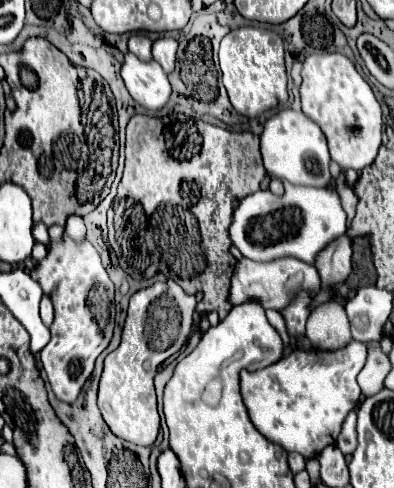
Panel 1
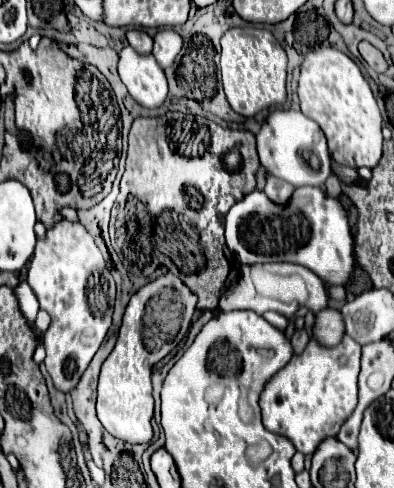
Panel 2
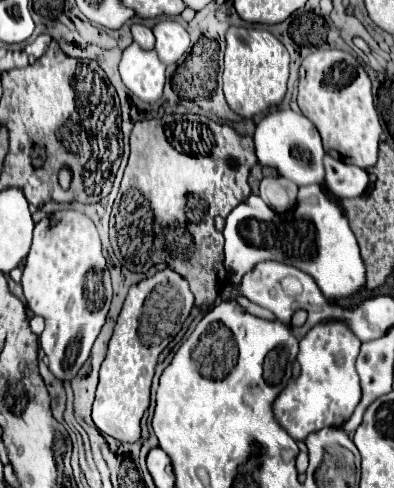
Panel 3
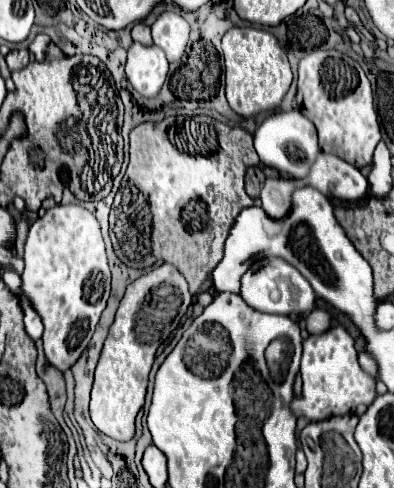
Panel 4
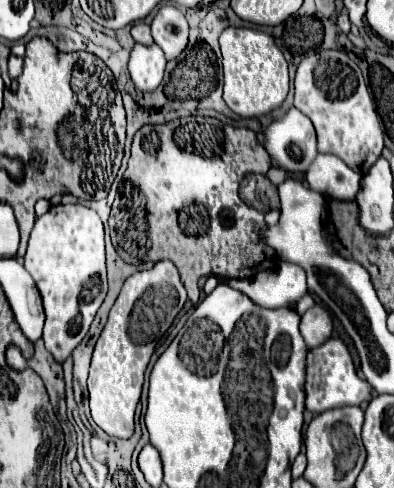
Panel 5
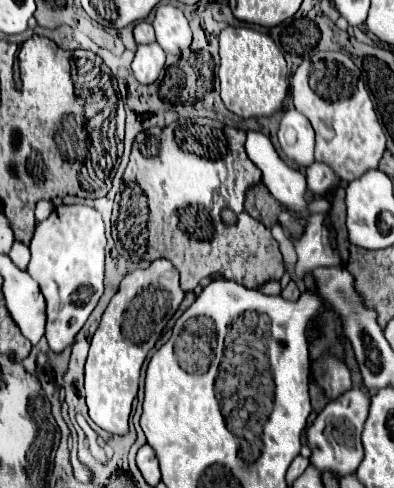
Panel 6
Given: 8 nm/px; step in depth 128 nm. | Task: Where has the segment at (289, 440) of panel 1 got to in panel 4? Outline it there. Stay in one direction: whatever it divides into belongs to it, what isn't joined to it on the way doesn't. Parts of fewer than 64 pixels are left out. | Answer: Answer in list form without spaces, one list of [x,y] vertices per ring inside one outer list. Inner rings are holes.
[[[334,326],[320,336],[308,336],[304,340],[302,354],[302,398],[294,398],[292,412],[296,416],[306,416],[308,422],[326,420],[340,414],[352,414],[356,406],[370,406],[376,398],[376,380],[362,372],[358,364],[358,354],[352,336],[342,328]]]

